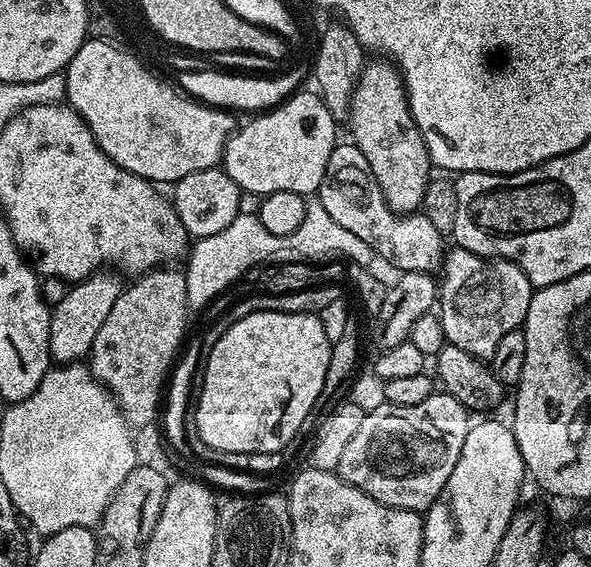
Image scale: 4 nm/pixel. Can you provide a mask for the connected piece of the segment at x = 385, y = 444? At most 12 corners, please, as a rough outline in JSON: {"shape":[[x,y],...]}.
{"shape":[[442,390],[379,402],[337,474],[426,513],[445,490],[469,409]]}

